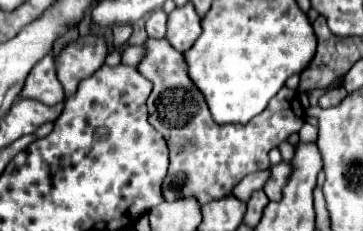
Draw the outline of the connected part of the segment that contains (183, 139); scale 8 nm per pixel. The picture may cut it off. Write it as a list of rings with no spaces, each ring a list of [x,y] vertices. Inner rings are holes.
[[[148,38],[144,48],[146,54],[136,70],[154,84],[148,98],[150,124],[162,132],[170,148],[170,168],[162,184],[162,196],[166,202],[196,198],[200,204],[208,204],[228,196],[244,176],[268,168],[268,152],[286,140],[288,134],[298,132],[304,124],[304,108],[298,94],[287,86],[272,98],[268,112],[260,112],[256,120],[250,120],[248,124],[214,124],[204,96],[188,78],[182,54],[174,52],[166,38]]]

